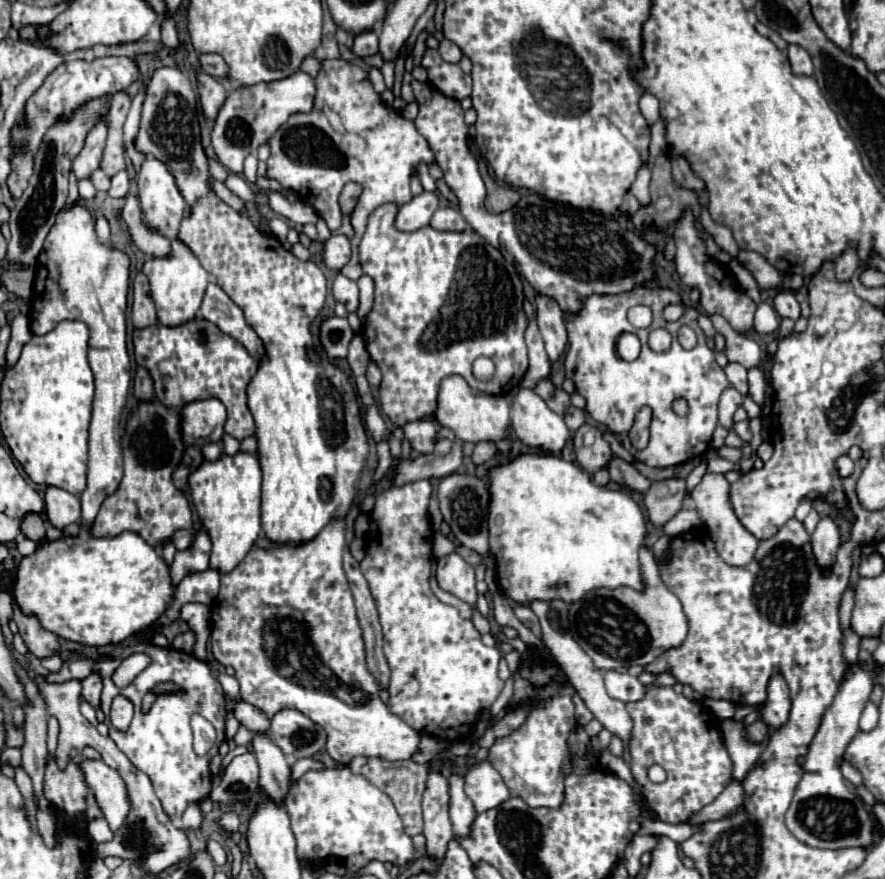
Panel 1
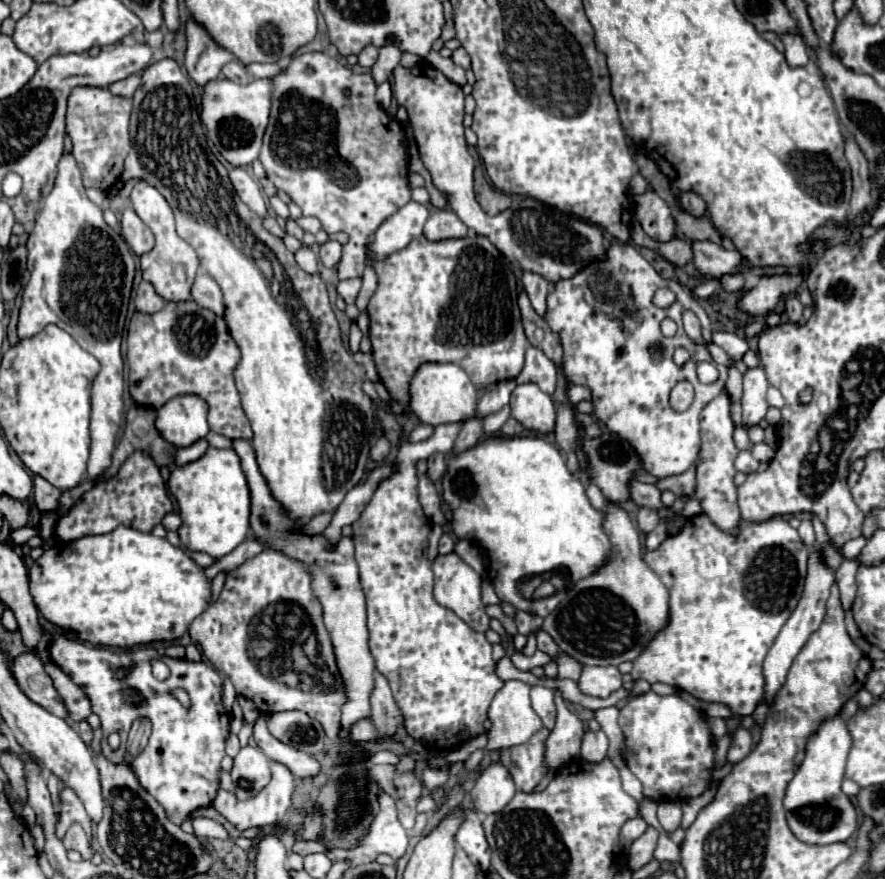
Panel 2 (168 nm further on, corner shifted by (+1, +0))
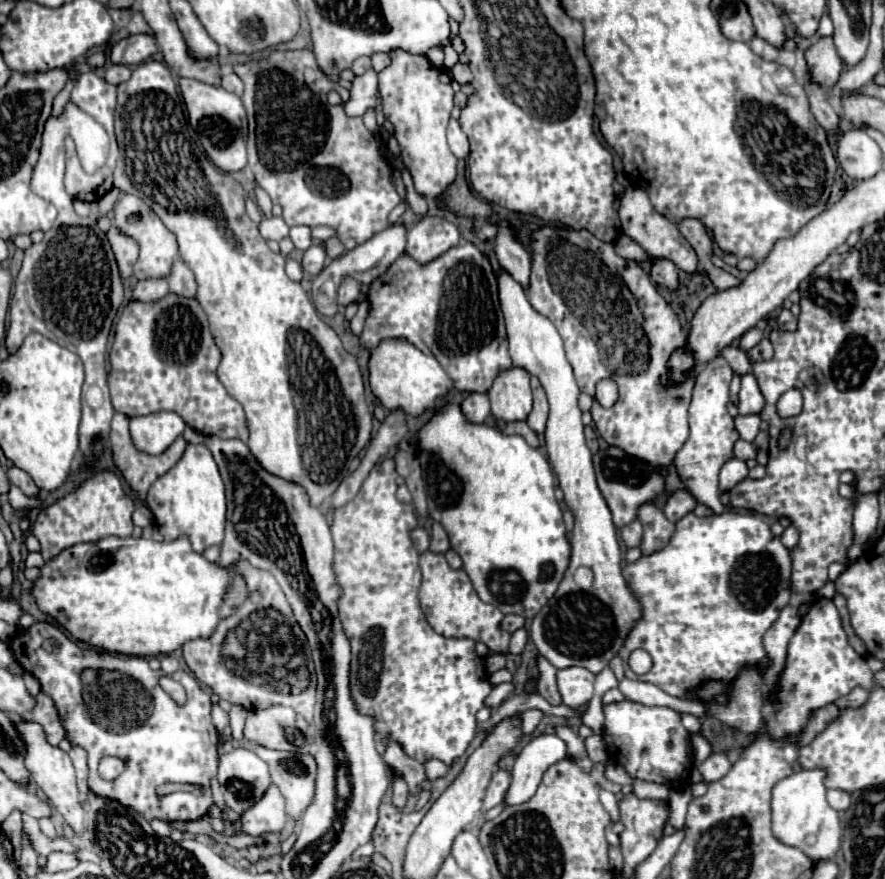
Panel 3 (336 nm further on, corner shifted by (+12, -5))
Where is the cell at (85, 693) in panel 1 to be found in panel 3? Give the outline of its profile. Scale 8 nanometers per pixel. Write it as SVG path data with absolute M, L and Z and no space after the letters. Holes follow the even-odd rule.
M39 692L37 700L35 700L35 708L31 710L31 720L37 722L37 724L41 724L41 728L45 730L45 736L47 736L49 744L57 746L63 740L65 730L63 730L63 724L59 720L59 714L55 710L55 704L43 692Z

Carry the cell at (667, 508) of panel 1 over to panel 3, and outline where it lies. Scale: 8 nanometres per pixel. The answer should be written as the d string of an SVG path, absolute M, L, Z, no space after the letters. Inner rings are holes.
M639 520L627 524L621 528L621 540L625 542L627 548L635 548L641 544L641 538L643 538L643 526Z

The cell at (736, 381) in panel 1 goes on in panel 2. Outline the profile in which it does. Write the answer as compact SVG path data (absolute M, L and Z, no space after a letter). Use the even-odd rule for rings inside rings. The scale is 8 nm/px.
M762 367L748 369L744 373L744 397L742 397L742 423L746 427L758 425L768 409L766 403L766 389L768 389L768 379L764 375Z

